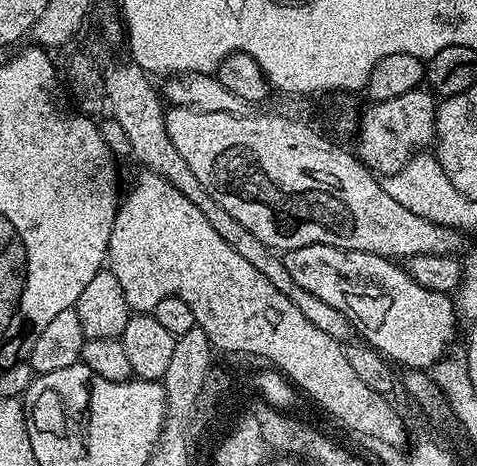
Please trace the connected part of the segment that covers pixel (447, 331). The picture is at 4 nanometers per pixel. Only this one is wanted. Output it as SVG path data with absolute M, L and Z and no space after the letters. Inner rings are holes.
M315 244L283 253L282 259L298 286L334 306L338 314L346 314L358 336L360 332L359 339L393 365L402 364L406 370L428 370L447 353L444 351L456 332L458 321L453 297L418 286L418 282L389 257Z

